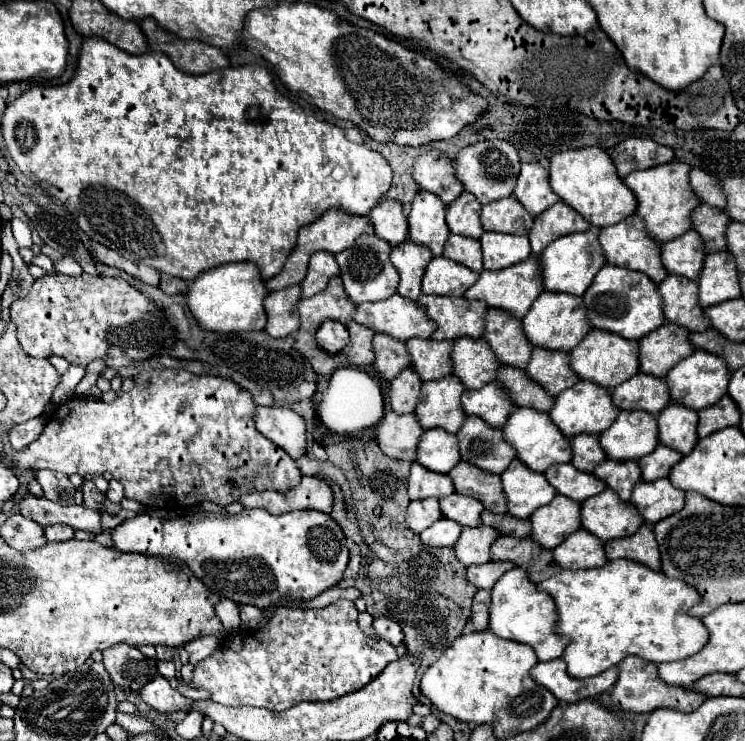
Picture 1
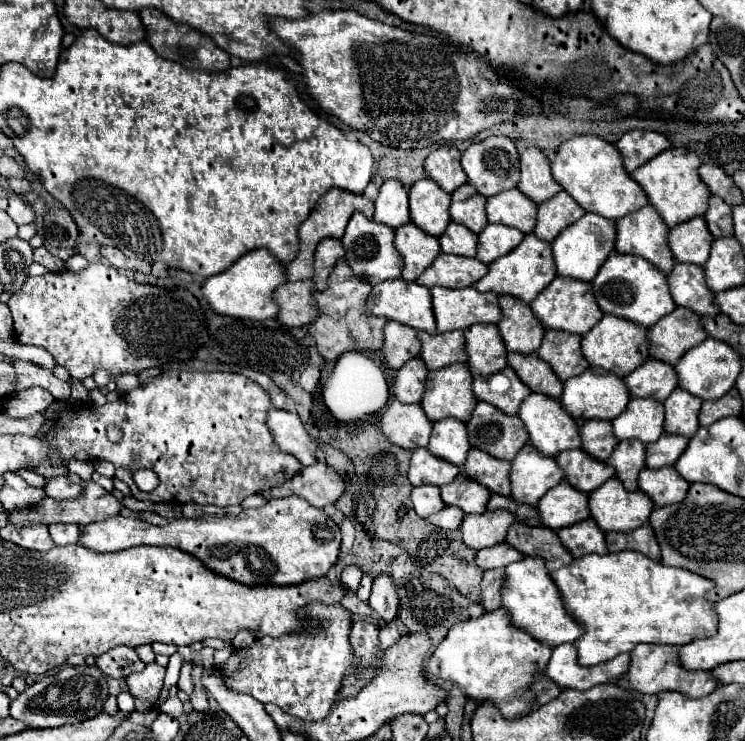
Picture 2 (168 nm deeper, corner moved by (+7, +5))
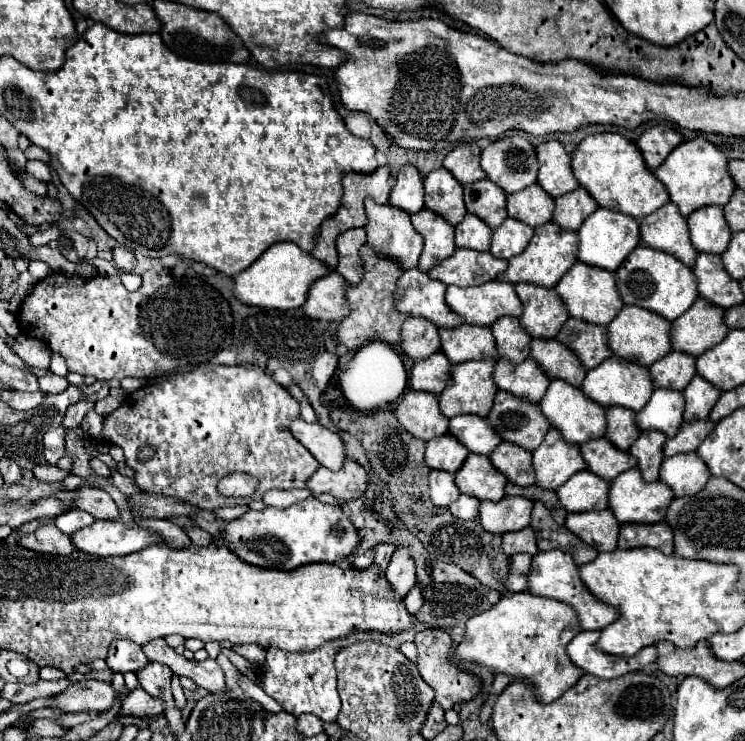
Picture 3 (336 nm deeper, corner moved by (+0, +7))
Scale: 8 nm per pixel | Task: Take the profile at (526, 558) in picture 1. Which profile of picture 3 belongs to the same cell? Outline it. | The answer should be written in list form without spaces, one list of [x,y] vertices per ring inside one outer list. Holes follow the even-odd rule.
[[[537,503],[533,507],[529,527],[535,531],[539,551],[561,549],[573,557],[575,565],[585,565],[597,557],[597,549],[593,549],[591,545],[585,545],[577,535],[569,533],[567,527],[557,525],[543,503]]]

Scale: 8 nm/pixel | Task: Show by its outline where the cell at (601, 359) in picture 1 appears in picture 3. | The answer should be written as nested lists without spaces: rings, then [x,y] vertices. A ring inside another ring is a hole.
[[[625,305],[617,313],[617,317],[607,325],[607,345],[615,357],[625,359],[625,361],[633,361],[641,367],[649,367],[657,361],[657,357],[661,359],[663,355],[667,355],[671,351],[669,327],[671,327],[671,323],[667,319],[663,319],[661,315]]]

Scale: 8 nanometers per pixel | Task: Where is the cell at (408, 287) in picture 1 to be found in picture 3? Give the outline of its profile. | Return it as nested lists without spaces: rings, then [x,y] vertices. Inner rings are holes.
[[[421,209],[419,213],[415,213],[411,217],[411,223],[425,241],[419,267],[423,269],[423,273],[429,273],[429,269],[445,261],[455,251],[453,227],[429,209]]]

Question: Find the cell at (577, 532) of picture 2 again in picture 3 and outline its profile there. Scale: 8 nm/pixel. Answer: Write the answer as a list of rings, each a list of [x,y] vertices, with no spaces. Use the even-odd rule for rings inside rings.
[[[609,509],[589,513],[569,513],[565,525],[571,533],[593,545],[597,551],[613,551],[617,547],[619,523]]]

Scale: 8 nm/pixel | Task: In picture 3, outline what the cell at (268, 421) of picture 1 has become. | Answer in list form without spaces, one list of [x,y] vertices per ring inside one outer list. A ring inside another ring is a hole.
[[[293,419],[289,425],[293,437],[327,469],[339,469],[345,461],[345,447],[337,433],[325,429],[319,423],[307,423]]]

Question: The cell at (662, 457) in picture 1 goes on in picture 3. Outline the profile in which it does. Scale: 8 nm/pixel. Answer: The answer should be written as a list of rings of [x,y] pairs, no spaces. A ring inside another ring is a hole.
[[[709,419],[683,423],[679,433],[665,441],[663,455],[665,457],[673,457],[673,455],[679,455],[679,453],[693,453],[713,427],[715,427],[715,423],[711,423]]]

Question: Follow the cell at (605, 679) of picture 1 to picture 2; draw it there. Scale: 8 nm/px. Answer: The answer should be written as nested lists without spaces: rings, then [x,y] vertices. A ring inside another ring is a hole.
[[[558,645],[552,651],[550,663],[544,669],[544,673],[558,683],[562,689],[590,689],[600,683],[610,683],[624,675],[630,667],[630,653],[622,653],[614,657],[612,661],[594,665],[594,667],[582,667],[578,663],[578,651],[574,645]]]

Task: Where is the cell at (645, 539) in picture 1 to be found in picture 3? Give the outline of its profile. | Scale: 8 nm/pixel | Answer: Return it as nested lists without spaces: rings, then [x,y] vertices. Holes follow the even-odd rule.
[[[665,521],[653,525],[621,525],[619,549],[653,547],[665,555],[673,555],[673,531]]]

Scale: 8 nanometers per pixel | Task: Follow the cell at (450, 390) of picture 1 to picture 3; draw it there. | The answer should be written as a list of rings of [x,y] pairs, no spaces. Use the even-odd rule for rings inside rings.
[[[479,359],[453,365],[449,385],[439,395],[441,413],[445,417],[487,417],[497,393],[497,387],[493,383],[493,367],[495,359]]]

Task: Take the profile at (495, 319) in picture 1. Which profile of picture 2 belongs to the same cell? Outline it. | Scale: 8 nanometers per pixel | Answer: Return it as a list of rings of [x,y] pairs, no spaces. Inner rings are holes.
[[[500,295],[500,307],[502,321],[498,323],[498,329],[508,351],[536,353],[544,337],[544,327],[530,305],[512,295]]]

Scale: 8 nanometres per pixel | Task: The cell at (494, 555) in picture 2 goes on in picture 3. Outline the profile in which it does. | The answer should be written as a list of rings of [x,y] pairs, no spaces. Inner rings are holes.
[[[527,527],[523,531],[515,531],[515,533],[505,533],[503,535],[503,543],[501,549],[507,557],[515,555],[515,553],[529,553],[529,555],[537,555],[537,545],[535,545],[535,533]]]

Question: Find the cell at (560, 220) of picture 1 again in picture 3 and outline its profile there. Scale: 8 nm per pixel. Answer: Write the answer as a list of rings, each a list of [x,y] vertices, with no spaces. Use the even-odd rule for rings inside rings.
[[[579,187],[571,193],[565,193],[555,199],[555,211],[553,211],[553,223],[557,223],[561,229],[577,231],[581,223],[597,209],[599,205],[589,197],[589,193]]]

